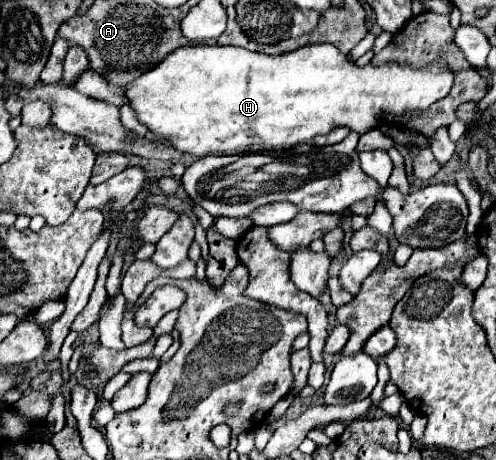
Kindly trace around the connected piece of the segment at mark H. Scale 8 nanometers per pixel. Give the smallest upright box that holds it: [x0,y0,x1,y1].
[122,45,452,159]

